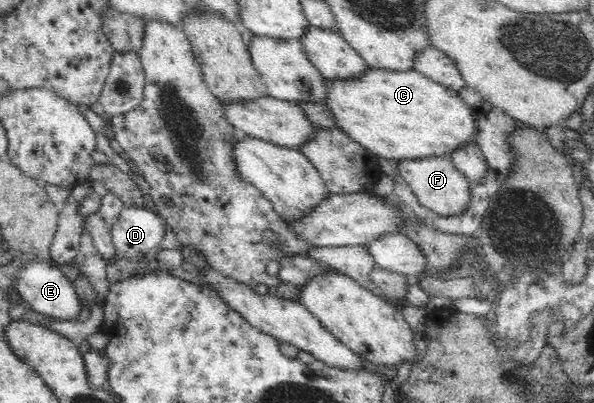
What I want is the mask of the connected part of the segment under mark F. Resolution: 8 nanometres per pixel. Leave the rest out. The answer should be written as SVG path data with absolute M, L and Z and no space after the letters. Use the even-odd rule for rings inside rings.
M449 156L401 159L397 164L396 172L405 179L420 204L432 210L433 216L460 215L468 209L472 197L470 180L453 164Z

